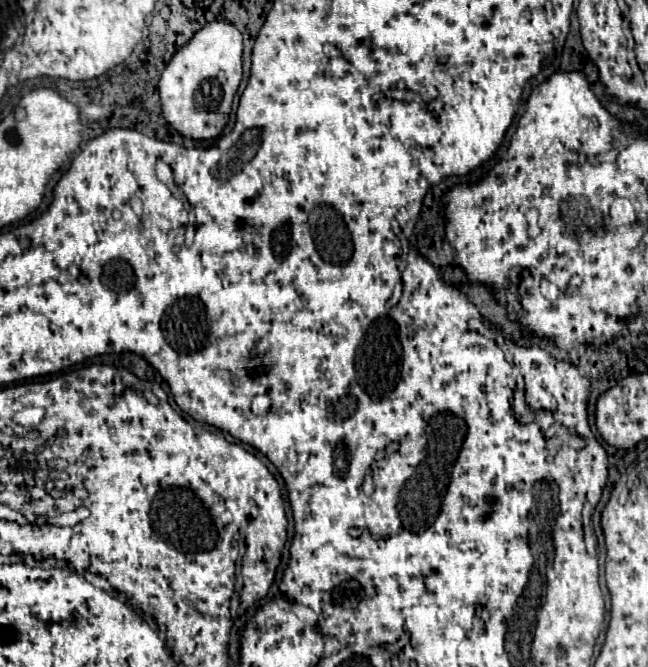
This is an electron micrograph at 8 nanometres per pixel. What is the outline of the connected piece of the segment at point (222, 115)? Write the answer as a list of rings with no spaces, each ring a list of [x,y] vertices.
[[[212,22],[182,46],[162,72],[158,90],[162,116],[184,138],[210,140],[224,130],[242,80],[242,34],[230,22]]]

